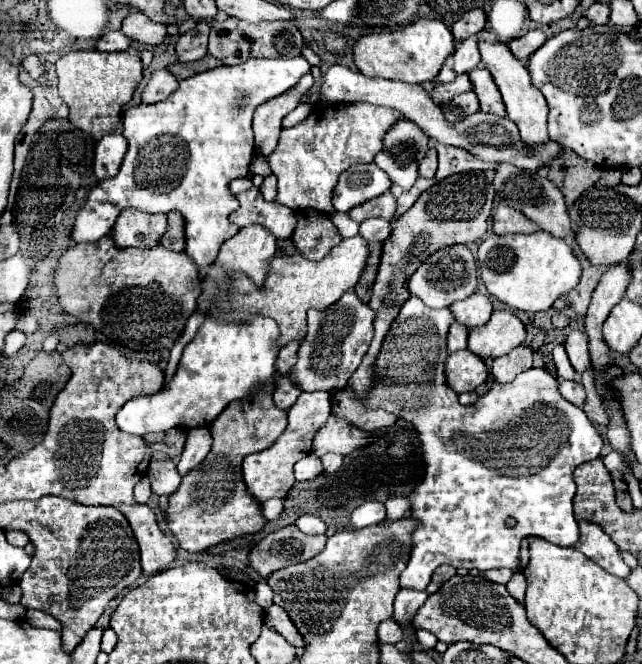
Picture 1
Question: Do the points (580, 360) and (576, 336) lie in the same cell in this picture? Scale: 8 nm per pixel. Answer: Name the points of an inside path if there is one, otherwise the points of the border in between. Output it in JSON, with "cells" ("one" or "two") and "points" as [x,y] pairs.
{"cells":"one","points":[[581,348]]}

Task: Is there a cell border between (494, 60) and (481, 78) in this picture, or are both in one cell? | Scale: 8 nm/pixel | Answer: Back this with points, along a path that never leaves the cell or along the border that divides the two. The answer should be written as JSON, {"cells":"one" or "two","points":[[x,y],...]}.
{"cells":"two","points":[[481,66],[489,70],[492,78],[496,81],[496,86],[498,86],[505,104],[507,117]]}

